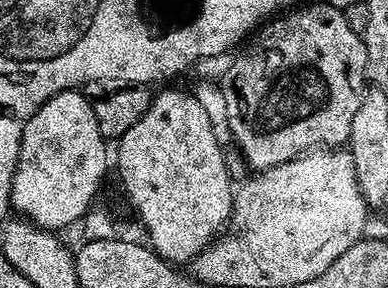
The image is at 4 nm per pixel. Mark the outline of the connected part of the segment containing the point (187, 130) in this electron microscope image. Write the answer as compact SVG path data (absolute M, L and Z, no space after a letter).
M187 90L162 91L159 95L157 92L151 98L148 113L117 140L118 175L122 178L122 187L131 205L138 210L139 221L146 226L145 238L149 246L168 263L189 264L222 234L230 221L236 187L226 164L226 151L218 144L218 139L219 132L215 131L203 106Z

